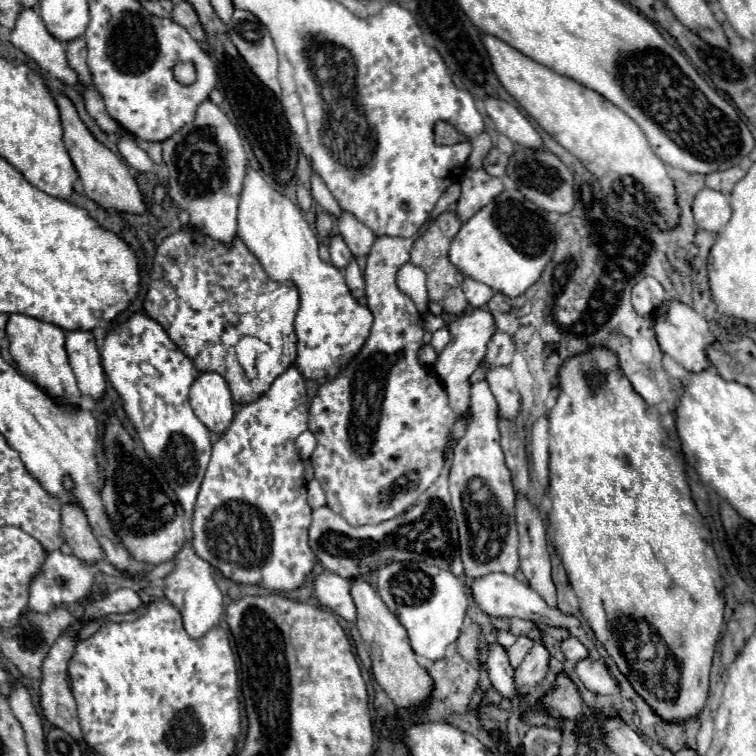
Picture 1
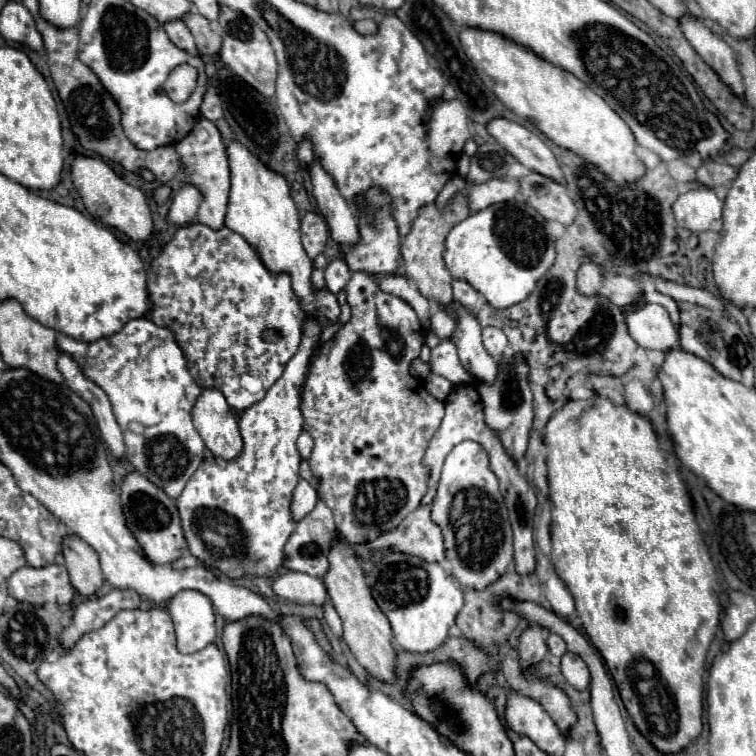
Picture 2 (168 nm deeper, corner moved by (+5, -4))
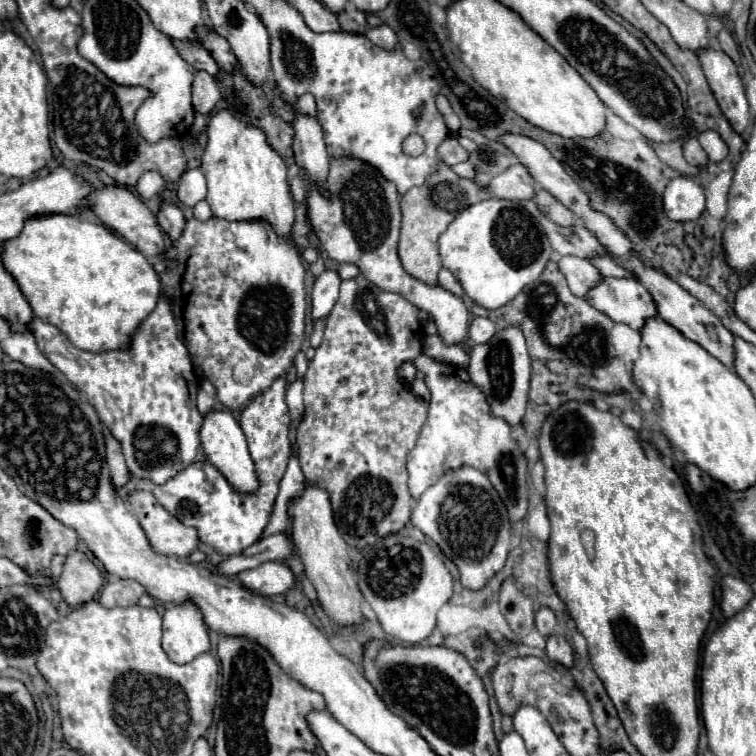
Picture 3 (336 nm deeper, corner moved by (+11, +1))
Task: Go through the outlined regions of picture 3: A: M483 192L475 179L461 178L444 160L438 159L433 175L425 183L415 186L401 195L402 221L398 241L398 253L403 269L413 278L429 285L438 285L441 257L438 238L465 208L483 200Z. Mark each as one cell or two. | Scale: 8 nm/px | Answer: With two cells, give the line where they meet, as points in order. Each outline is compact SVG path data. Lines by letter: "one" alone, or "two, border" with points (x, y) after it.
A: one

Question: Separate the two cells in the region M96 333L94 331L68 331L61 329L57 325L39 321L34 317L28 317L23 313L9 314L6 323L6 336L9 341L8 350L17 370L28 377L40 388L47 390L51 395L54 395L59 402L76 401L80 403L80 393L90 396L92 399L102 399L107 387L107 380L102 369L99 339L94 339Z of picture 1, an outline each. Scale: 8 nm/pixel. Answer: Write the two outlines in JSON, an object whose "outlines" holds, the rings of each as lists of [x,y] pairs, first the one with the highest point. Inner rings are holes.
{"outlines":[[[[23,313],[9,314],[6,323],[6,336],[9,341],[8,350],[17,370],[28,377],[40,388],[54,395],[59,402],[76,401],[80,403],[76,377],[69,368],[67,352],[65,352],[65,329],[57,325],[39,321]]],[[[68,331],[65,337],[65,352],[68,356],[69,368],[76,377],[78,390],[82,395],[90,396],[92,399],[102,399],[107,387],[107,380],[102,369],[99,339],[94,339],[94,331]]]]}

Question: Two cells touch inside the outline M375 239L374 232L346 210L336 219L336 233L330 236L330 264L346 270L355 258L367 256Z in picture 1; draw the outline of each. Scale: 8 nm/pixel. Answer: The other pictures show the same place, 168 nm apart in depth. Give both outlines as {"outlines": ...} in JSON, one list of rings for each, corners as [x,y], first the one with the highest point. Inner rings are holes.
{"outlines":[[[[346,210],[336,219],[336,233],[346,242],[353,258],[367,256],[375,239],[374,232]]],[[[335,233],[330,236],[330,264],[334,265],[339,271],[346,270],[348,264],[353,261],[352,252],[346,246],[342,237]]]]}

